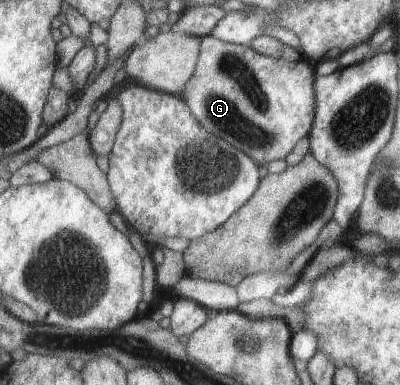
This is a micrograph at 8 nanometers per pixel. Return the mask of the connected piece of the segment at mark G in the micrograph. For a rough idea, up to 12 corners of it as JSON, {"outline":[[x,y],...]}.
{"outline":[[213,35],[180,97],[255,164],[310,134],[314,64]]}

